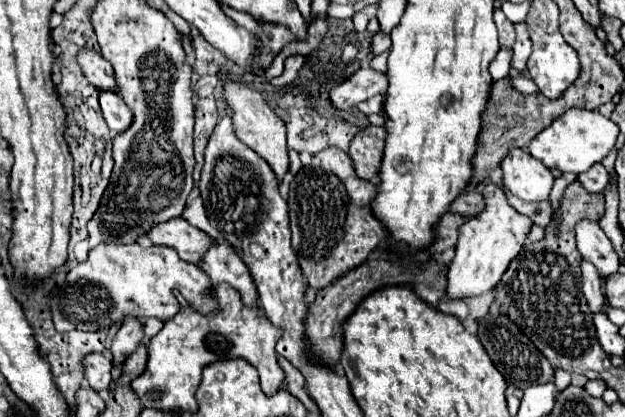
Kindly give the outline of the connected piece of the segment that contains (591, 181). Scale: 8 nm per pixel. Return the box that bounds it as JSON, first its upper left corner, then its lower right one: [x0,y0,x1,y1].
[577,163,609,193]

